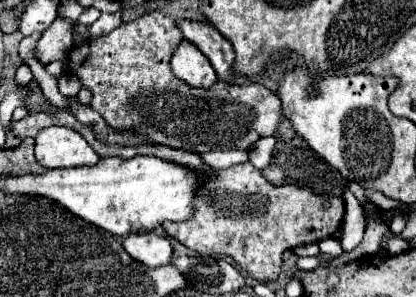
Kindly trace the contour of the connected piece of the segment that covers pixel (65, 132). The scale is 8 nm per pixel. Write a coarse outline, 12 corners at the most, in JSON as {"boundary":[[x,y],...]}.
{"boundary":[[50,126],[36,136],[44,168],[92,166],[100,156],[82,134]]}

